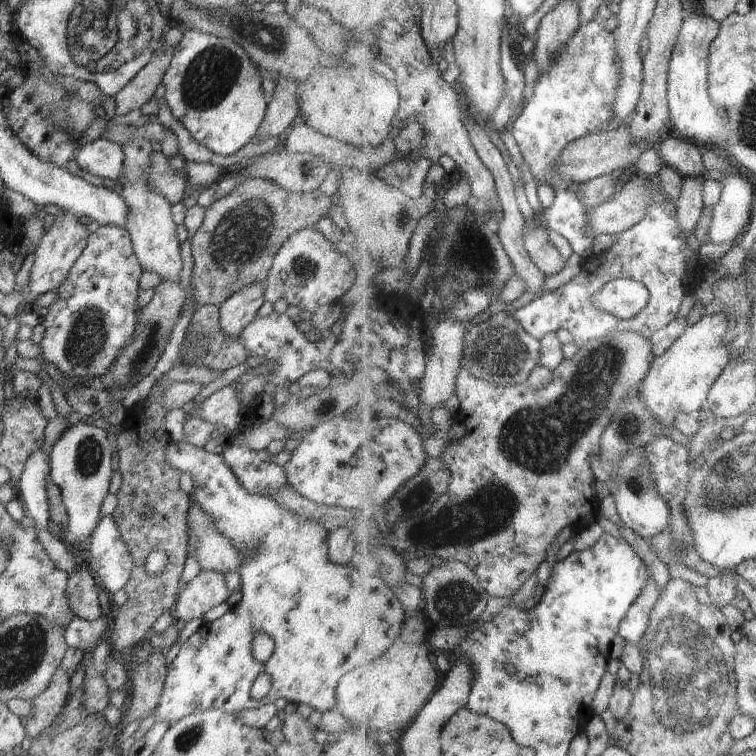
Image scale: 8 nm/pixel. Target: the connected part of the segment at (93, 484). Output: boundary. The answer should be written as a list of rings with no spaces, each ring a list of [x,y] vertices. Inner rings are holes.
[[[76,423],[69,425],[62,436],[54,442],[50,456],[50,476],[58,486],[63,505],[68,512],[67,533],[74,536],[76,542],[84,542],[96,530],[101,519],[100,508],[108,496],[113,451],[104,428],[95,425]]]

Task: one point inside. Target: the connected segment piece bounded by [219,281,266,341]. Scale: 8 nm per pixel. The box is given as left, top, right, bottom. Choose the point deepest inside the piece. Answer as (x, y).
(242, 307)

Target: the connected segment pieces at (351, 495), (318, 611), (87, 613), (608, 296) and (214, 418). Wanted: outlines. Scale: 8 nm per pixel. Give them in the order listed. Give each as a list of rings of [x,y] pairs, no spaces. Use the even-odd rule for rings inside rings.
[[[346,415],[336,416],[330,422],[316,425],[310,429],[284,468],[288,484],[300,496],[319,504],[320,506],[340,507],[346,510],[375,510],[380,513],[390,498],[394,498],[408,480],[412,480],[429,460],[424,448],[424,433],[419,433],[412,424],[400,418],[375,416],[358,420],[348,420]]]
[[[185,439],[180,442],[171,440],[166,446],[166,460],[180,474],[192,476],[194,500],[210,516],[210,522],[214,524],[216,532],[228,538],[232,546],[240,550],[242,562],[237,572],[241,578],[242,599],[224,616],[215,621],[202,623],[198,631],[181,644],[176,658],[167,667],[162,696],[155,708],[155,720],[172,724],[185,716],[208,708],[240,713],[241,710],[274,703],[280,698],[296,706],[308,704],[321,713],[336,709],[336,687],[340,678],[356,666],[364,666],[364,662],[370,662],[370,666],[374,662],[372,652],[358,652],[358,638],[372,638],[372,628],[378,620],[392,620],[392,626],[396,626],[394,630],[402,630],[406,610],[391,588],[388,569],[373,561],[359,561],[348,565],[334,564],[328,558],[326,542],[329,533],[322,524],[292,514],[274,498],[248,494],[219,454],[206,452],[203,448],[186,442]],[[262,632],[268,634],[275,642],[274,654],[266,664],[254,660],[252,656],[252,640],[256,638],[256,634]],[[260,673],[270,676],[271,689],[265,697],[253,699],[250,696],[250,687]]]
[[[81,561],[72,574],[67,575],[66,598],[74,617],[93,621],[102,616],[97,600],[94,577],[90,569]]]
[[[620,278],[606,284],[593,299],[593,305],[618,318],[634,318],[651,307],[650,300],[651,292],[644,283]]]
[[[230,386],[214,392],[203,400],[198,416],[216,427],[224,425],[228,432],[234,432],[244,422],[237,392],[238,389]]]

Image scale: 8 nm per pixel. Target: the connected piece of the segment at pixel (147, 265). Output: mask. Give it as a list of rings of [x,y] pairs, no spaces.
[[[132,138],[121,146],[124,151],[122,172],[117,179],[118,192],[124,199],[128,210],[126,230],[130,234],[134,254],[146,272],[154,272],[160,276],[161,282],[172,282],[179,278],[182,270],[182,256],[176,233],[176,223],[170,212],[172,205],[162,196],[150,190],[148,174],[150,174],[150,154],[154,154],[149,139]]]

